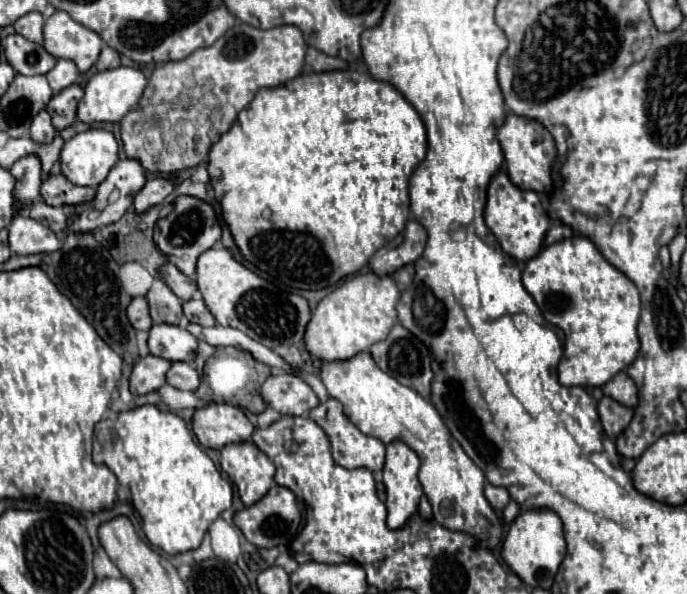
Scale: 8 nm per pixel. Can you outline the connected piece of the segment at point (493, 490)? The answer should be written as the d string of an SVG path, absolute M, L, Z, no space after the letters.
M486 484L484 496L492 504L492 508L496 508L498 512L510 502L510 492L506 488L498 488L498 486L492 486L492 484Z

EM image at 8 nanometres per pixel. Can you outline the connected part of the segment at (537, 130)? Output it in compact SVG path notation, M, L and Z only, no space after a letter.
M506 114L506 120L502 126L498 126L496 136L504 152L504 164L506 164L510 180L524 190L552 192L550 166L556 160L556 146L550 132L544 130L536 120L516 116L516 114Z

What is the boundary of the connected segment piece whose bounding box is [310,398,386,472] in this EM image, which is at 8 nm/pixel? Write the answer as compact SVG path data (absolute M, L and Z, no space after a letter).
M330 398L328 402L320 404L318 408L314 408L310 412L310 418L316 420L316 424L320 424L320 428L324 428L328 440L330 440L330 446L332 446L332 458L336 464L344 466L344 468L368 468L372 472L382 472L384 468L384 462L386 462L386 446L376 440L376 438L370 438L366 434L362 434L350 420L348 416L344 414L342 410L342 404L334 398Z

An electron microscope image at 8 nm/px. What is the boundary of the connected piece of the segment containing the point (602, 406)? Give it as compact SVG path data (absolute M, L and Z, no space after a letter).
M604 396L598 402L598 416L600 416L604 432L614 440L632 422L634 410L632 408L624 408L622 404L618 404L612 398Z

